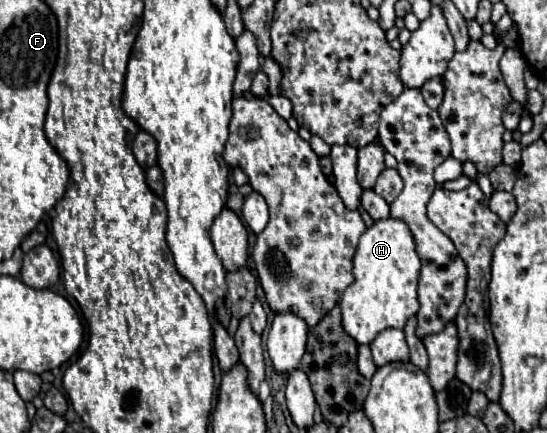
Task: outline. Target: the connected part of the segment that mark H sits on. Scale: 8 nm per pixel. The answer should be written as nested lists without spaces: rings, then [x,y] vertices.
[[[400,219],[374,221],[372,227],[360,237],[354,255],[354,283],[342,293],[342,327],[358,343],[370,345],[374,337],[392,327],[402,329],[410,317],[418,311],[416,287],[418,287],[420,257],[414,249],[414,239],[408,225]]]

